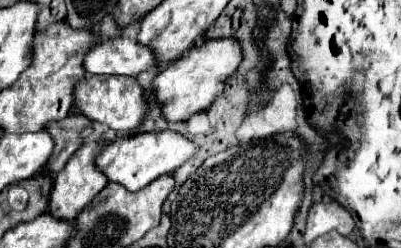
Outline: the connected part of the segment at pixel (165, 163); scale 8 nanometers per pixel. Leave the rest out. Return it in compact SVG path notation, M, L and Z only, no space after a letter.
M161 130L161 132L139 132L129 138L117 138L111 142L99 156L97 166L105 172L111 182L123 184L127 190L137 192L145 188L149 182L163 174L173 174L181 164L193 158L199 152L199 146L175 130Z

